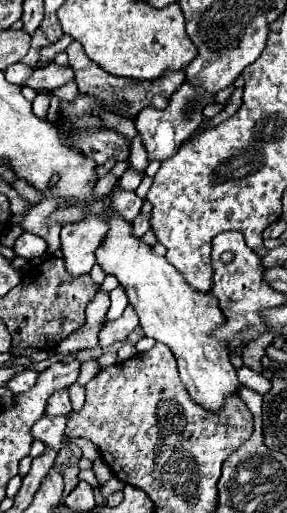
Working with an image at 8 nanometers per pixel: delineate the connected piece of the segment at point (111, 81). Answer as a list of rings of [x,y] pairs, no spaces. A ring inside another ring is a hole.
[[[77,42],[69,44],[67,54],[69,54],[69,66],[73,66],[73,70],[75,70],[75,82],[79,86],[79,92],[99,94],[101,98],[105,98],[105,104],[109,104],[109,106],[117,104],[121,108],[119,112],[133,112],[133,116],[137,116],[137,112],[145,106],[165,108],[173,90],[177,90],[185,82],[185,70],[163,72],[157,80],[129,80],[129,78],[123,78],[123,76],[113,76],[113,74],[105,72],[103,68],[99,68],[97,64],[93,64],[89,60],[89,56],[85,56],[85,50],[81,48],[81,44],[77,44]],[[125,104],[129,104],[127,110],[123,110]]]

